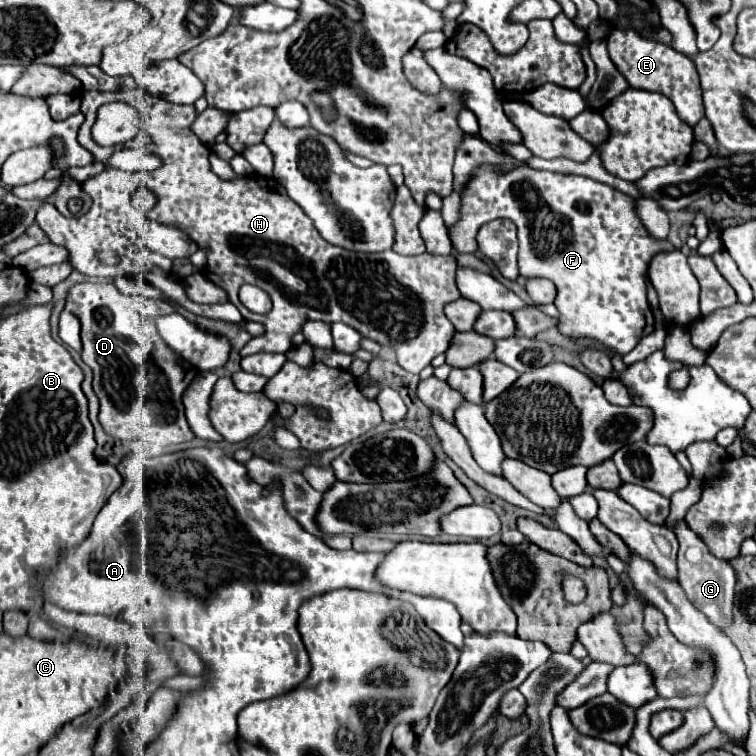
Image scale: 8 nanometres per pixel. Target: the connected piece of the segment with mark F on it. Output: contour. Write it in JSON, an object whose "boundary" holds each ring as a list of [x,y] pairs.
{"boundary":[[[495,164],[477,166],[473,178],[461,192],[461,218],[447,230],[457,254],[477,252],[477,228],[495,220],[507,218],[517,226],[519,238],[519,274],[525,278],[547,278],[557,286],[555,306],[559,310],[559,332],[567,338],[589,338],[605,344],[615,354],[629,354],[645,334],[653,332],[653,314],[645,298],[645,272],[655,252],[673,250],[665,240],[659,242],[647,234],[643,224],[635,216],[633,198],[627,194],[595,182],[585,176],[567,176],[545,170],[533,170],[527,164],[519,164],[515,170],[499,170]]]}

